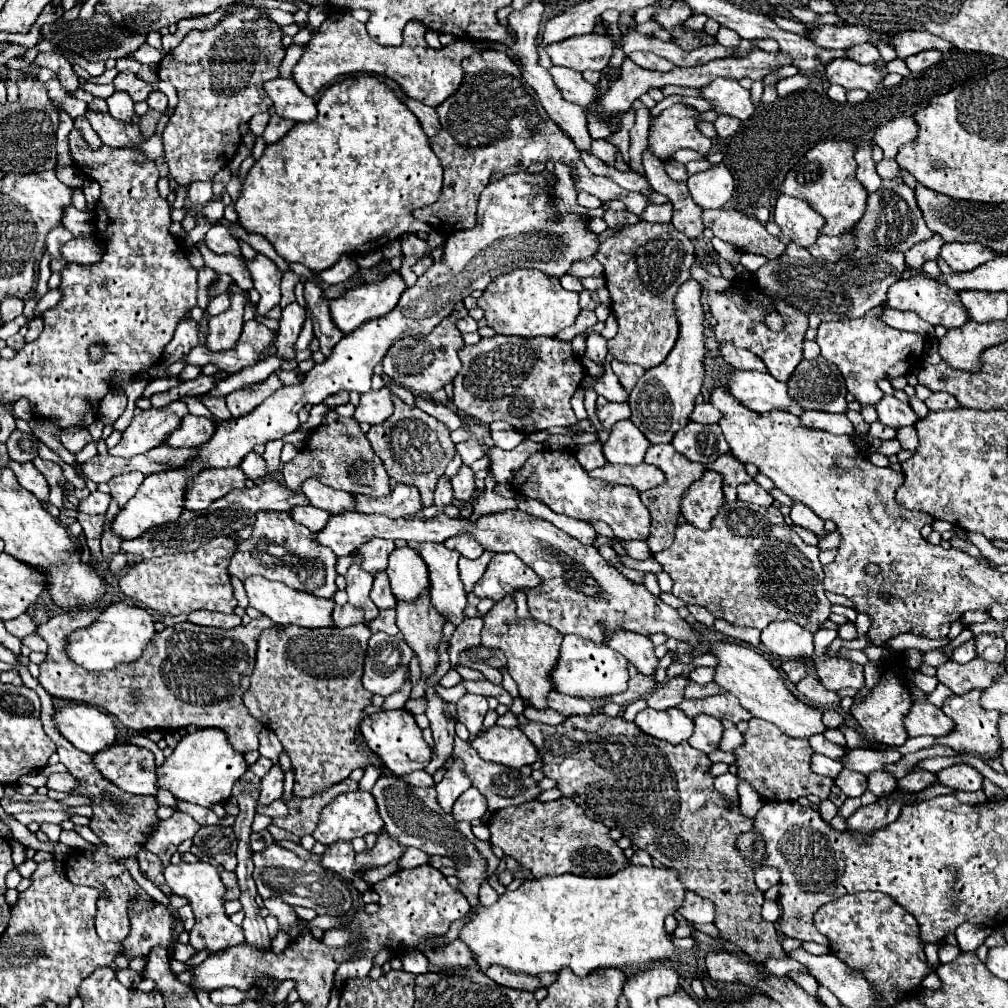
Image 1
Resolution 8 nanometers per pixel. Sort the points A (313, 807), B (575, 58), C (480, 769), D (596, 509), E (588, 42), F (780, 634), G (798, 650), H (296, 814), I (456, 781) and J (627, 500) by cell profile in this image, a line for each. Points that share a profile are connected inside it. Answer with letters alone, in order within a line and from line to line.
A H
B E
C
D J
F G
I

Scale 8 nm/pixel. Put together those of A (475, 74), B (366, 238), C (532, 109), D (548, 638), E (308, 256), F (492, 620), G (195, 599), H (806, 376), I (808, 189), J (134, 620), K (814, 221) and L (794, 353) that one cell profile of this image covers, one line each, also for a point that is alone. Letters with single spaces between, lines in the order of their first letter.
A C
B E
D F
G
H
I
J
K
L

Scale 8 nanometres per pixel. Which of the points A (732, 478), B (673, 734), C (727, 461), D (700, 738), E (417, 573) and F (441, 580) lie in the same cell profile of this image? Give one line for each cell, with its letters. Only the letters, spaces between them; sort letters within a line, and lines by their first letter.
A C
B
D
E
F

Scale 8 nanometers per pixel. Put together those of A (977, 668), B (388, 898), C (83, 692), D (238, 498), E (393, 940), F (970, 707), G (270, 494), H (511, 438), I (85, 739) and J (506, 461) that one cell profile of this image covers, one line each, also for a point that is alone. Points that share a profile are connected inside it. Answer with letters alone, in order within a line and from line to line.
A
B E
C
D G
F
H
I
J

